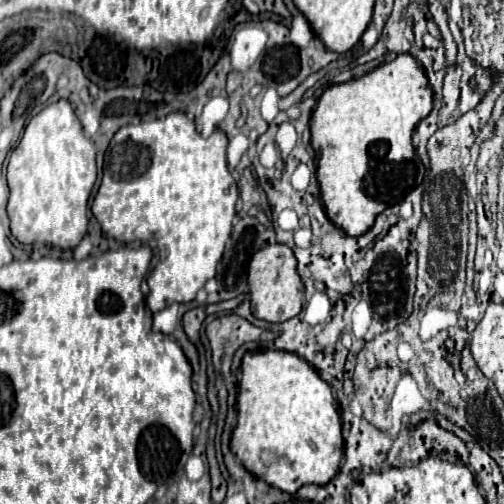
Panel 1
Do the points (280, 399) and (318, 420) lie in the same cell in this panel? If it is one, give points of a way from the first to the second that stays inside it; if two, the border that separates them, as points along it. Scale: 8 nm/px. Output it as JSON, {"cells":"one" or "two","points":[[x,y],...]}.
{"cells":"one","points":[[296,390]]}

